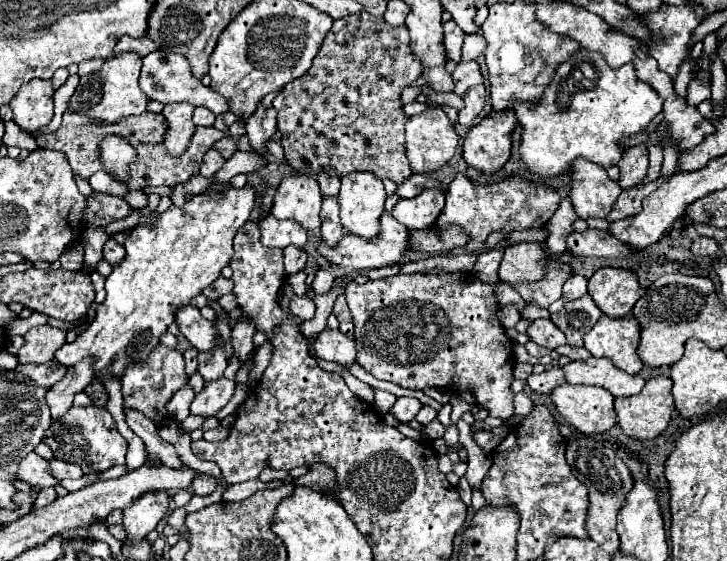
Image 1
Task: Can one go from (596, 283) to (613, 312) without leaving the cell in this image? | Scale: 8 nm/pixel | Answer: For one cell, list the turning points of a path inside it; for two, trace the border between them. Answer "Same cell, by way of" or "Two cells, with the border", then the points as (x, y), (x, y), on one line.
Same cell, by way of (609, 309)

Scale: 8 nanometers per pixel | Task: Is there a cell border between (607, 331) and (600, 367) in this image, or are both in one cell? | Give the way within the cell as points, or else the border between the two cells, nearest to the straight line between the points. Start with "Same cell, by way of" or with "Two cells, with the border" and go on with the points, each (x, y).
Two cells, with the border (591, 357), (609, 358), (611, 360), (611, 363), (614, 363), (616, 365), (616, 368), (619, 368), (620, 370), (627, 372), (628, 374), (638, 375)

